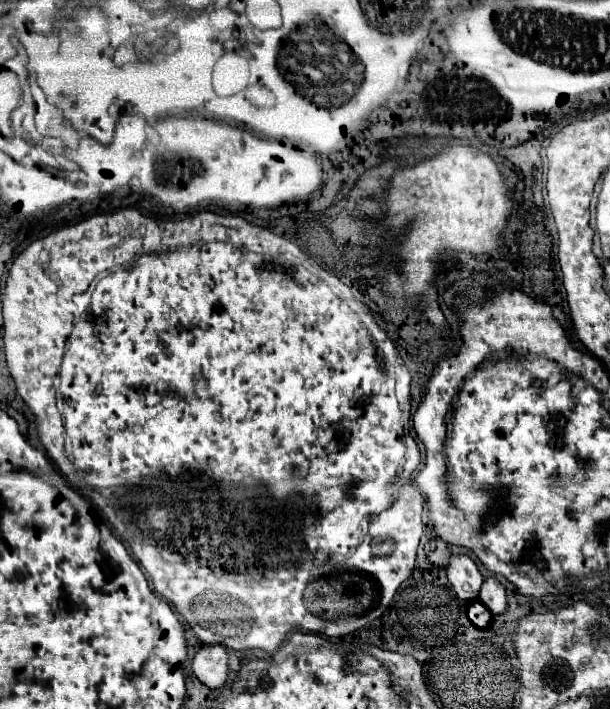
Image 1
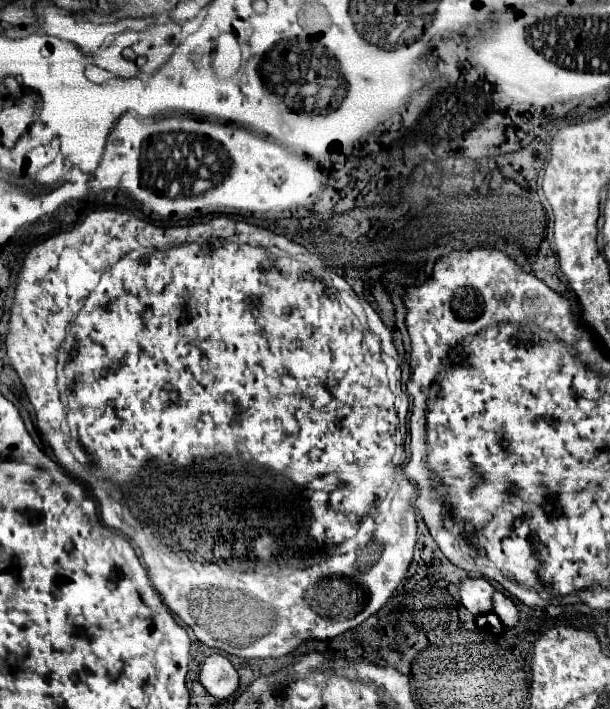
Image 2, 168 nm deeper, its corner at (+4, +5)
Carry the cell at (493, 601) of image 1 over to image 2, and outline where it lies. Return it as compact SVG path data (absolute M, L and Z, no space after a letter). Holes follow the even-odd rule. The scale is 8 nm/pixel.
M496 592L494 594L494 614L502 620L502 624L506 626L506 628L516 628L518 626L518 608L516 608L516 604L508 598L508 596L504 596L502 592Z

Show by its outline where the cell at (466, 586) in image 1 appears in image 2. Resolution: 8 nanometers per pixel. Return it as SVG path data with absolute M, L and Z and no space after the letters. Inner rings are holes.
M466 578L460 586L462 604L474 616L492 612L492 596L494 586L484 578Z

